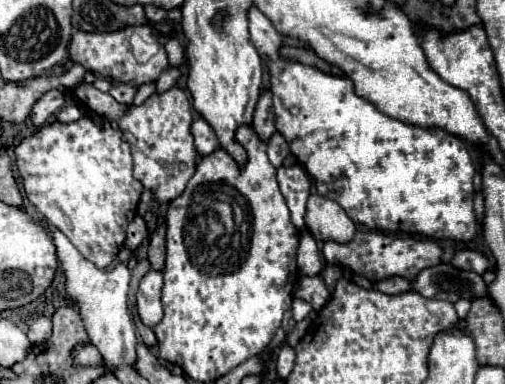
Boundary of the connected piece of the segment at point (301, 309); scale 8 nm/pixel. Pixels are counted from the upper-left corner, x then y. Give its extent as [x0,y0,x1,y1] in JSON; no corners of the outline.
[291,298,312,321]

